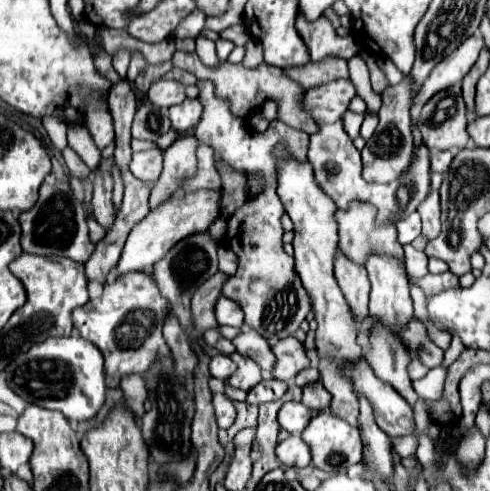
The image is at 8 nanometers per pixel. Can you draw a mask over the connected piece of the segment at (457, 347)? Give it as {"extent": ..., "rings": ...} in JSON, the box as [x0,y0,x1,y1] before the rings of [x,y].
{"extent":[442,337,464,369],"rings":[[[452,337],[452,345],[450,345],[450,349],[444,353],[444,361],[442,361],[442,367],[444,369],[448,369],[448,365],[460,355],[464,351],[464,345],[460,343],[460,339],[458,337]]]}

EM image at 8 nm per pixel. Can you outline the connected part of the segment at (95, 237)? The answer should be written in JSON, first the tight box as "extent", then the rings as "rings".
{"extent":[88,215,106,243],"rings":[[[88,215],[88,229],[90,229],[90,237],[92,237],[92,241],[94,243],[98,243],[98,241],[102,241],[104,237],[106,237],[106,229],[104,227],[100,227],[98,223],[96,223],[96,219],[94,219],[94,215]]]}

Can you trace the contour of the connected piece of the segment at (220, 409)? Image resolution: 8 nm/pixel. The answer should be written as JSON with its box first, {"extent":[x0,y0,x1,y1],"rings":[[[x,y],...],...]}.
{"extent":[212,393,236,429],"rings":[[[216,393],[214,399],[212,399],[212,405],[214,405],[214,415],[216,415],[216,423],[220,429],[228,429],[234,419],[236,419],[236,409],[234,409],[234,403],[222,395],[222,393]]]}

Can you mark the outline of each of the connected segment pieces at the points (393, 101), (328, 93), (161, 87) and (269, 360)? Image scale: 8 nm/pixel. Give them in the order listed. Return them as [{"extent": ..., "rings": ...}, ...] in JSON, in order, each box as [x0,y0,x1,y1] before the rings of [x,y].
[{"extent":[362,77,414,183],"rings":[[[404,77],[402,83],[392,85],[382,93],[382,109],[378,113],[380,123],[378,123],[374,135],[366,141],[366,147],[362,149],[364,179],[376,179],[376,181],[390,183],[402,171],[408,169],[408,165],[412,161],[412,149],[414,149],[412,121],[410,121],[410,105],[412,105],[410,91],[412,91],[412,81],[410,81],[410,77]]]},{"extent":[304,79,356,123],"rings":[[[338,79],[318,89],[306,91],[304,109],[322,123],[334,123],[348,109],[350,99],[356,95],[350,79]]]},{"extent":[148,79,186,107],"rings":[[[160,79],[156,83],[152,83],[152,87],[148,89],[148,99],[156,105],[156,107],[172,107],[178,105],[186,99],[184,93],[184,85],[172,79]]]},{"extent":[232,329,274,373],"rings":[[[242,329],[240,335],[236,335],[232,339],[232,343],[240,355],[252,357],[262,367],[262,371],[266,371],[266,373],[272,371],[274,357],[272,357],[272,351],[270,351],[270,347],[262,335],[256,335],[256,331]]]}]

